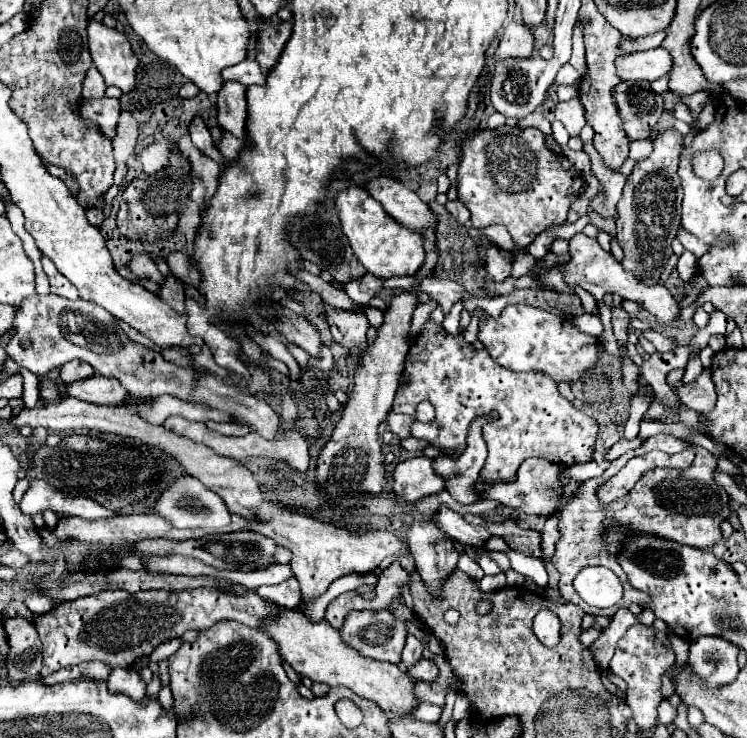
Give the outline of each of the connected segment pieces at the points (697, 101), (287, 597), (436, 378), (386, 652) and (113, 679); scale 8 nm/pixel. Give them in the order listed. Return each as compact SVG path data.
M698 91L698 93L693 95L683 96L682 102L690 108L694 121L697 121L698 114L706 105L708 99L710 99L710 91Z
M292 577L292 579L286 579L278 585L272 585L272 587L262 587L262 589L256 589L256 593L260 597L266 597L274 603L280 603L282 607L298 607L300 605L300 585L298 581Z
M428 321L416 335L406 355L392 411L414 417L420 401L430 401L436 409L432 423L414 419L410 435L428 441L446 455L464 453L468 427L476 417L498 411L500 419L484 423L482 435L488 445L488 459L480 471L482 481L502 483L516 477L518 467L528 457L544 457L558 465L574 465L592 461L598 435L598 423L576 409L568 399L560 397L558 387L542 373L516 373L496 365L486 351L474 349L462 333L452 337L442 325Z
M388 609L352 611L350 615L346 615L346 621L344 621L344 627L340 629L340 633L342 633L342 639L346 641L346 645L354 647L364 657L370 657L376 661L388 661L388 663L396 663L396 665L400 663L400 653L402 653L404 641L406 641L406 637L400 633L406 633L406 625L402 621L398 621Z
M114 669L108 677L108 687L112 691L122 691L134 701L140 701L146 695L146 683L136 669Z

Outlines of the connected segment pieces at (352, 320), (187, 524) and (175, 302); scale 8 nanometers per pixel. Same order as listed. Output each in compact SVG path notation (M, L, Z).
M324 303L324 317L330 325L334 341L338 341L342 347L356 351L366 347L366 331L370 323L362 311L346 311Z
M184 475L180 479L166 481L168 489L162 493L162 497L156 503L156 513L166 517L174 527L178 529L202 529L208 527L212 531L218 531L230 523L230 511L226 509L224 501L210 489L206 489L196 477Z
M168 275L164 281L164 287L160 291L160 299L170 301L170 305L178 311L184 313L184 303L186 303L186 295L184 295L184 285L182 281L178 281L174 275Z

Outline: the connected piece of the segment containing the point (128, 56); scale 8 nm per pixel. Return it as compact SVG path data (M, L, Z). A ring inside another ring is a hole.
M92 19L88 25L88 43L92 61L106 85L116 85L122 93L134 91L140 61L134 55L128 37Z

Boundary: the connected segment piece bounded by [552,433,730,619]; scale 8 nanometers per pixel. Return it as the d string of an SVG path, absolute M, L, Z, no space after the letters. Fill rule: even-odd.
M664 433L646 439L646 443L640 449L630 451L630 453L622 455L620 459L612 461L612 465L600 477L588 479L574 493L574 499L562 509L562 515L560 515L560 521L558 521L560 539L558 539L556 551L552 555L552 563L556 565L556 569L562 575L558 589L560 589L560 593L566 601L582 607L586 613L604 615L604 617L612 619L614 613L620 607L628 607L632 603L638 603L638 605L650 603L650 597L646 593L640 593L638 589L634 589L628 583L624 571L620 569L620 565L616 561L616 549L612 549L612 541L610 541L612 529L618 533L618 537L616 537L618 543L624 543L628 533L640 531L640 533L654 533L654 535L660 535L664 539L670 539L670 541L682 543L682 545L690 545L690 547L696 547L696 549L712 549L716 545L716 541L722 537L720 521L724 521L730 515L730 497L714 481L716 459L704 447L696 447L696 459L692 461L692 465L688 469L654 469L654 471L648 471L634 485L634 489L630 489L630 493L626 493L616 503L602 505L602 501L598 501L596 491L602 483L606 483L610 477L614 477L620 471L620 467L624 467L628 463L628 459L632 459L634 455L640 455L640 453L648 453L652 449L680 453L684 449L684 443L680 439L676 439L672 435L664 435ZM588 565L604 565L618 575L620 583L624 585L624 597L622 597L620 603L616 603L610 609L598 609L598 607L586 605L580 599L572 581Z

